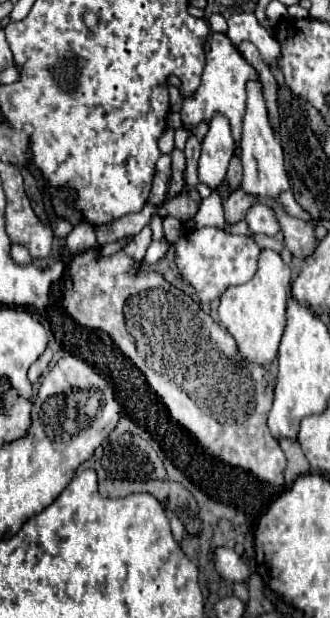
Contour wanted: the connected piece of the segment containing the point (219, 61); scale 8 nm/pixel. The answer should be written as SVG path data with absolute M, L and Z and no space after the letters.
M211 33L205 59L207 59L207 63L205 63L205 69L201 75L201 87L197 89L197 93L193 97L183 101L183 109L181 109L183 125L195 127L199 121L203 121L203 119L209 121L215 113L223 113L229 119L233 137L237 139L237 145L239 145L241 115L245 113L245 81L257 79L257 71L253 71L253 67L241 57L241 53L229 43L225 33Z

